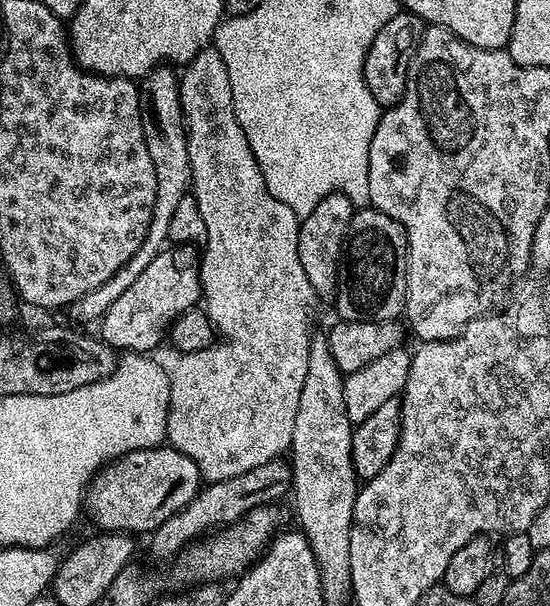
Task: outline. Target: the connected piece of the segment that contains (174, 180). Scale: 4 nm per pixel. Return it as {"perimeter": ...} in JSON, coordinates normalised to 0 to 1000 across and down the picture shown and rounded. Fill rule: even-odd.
{"perimeter":[[[298,135],[284,142],[276,155],[276,170],[267,170],[258,186],[258,205],[265,238],[273,244],[273,264],[280,264],[280,290],[284,292],[284,322],[280,323],[280,350],[273,363],[273,376],[265,383],[265,396],[244,416],[244,422],[220,442],[225,452],[247,452],[247,446],[262,446],[280,422],[293,419],[302,409],[309,363],[322,348],[322,338],[349,312],[349,285],[345,284],[345,251],[342,224],[335,205],[335,191],[327,180],[327,163],[318,147],[305,149]]]}

